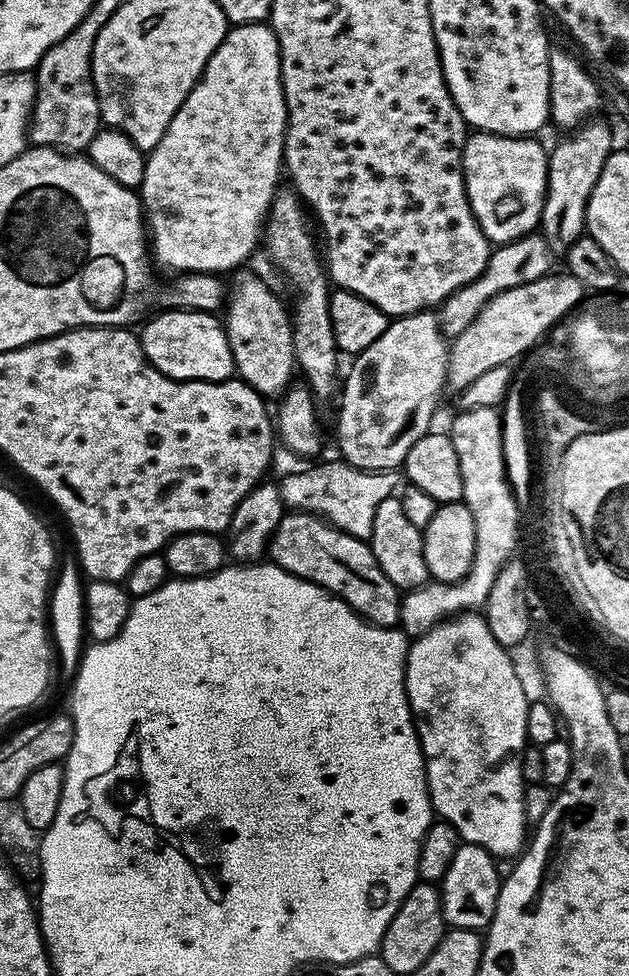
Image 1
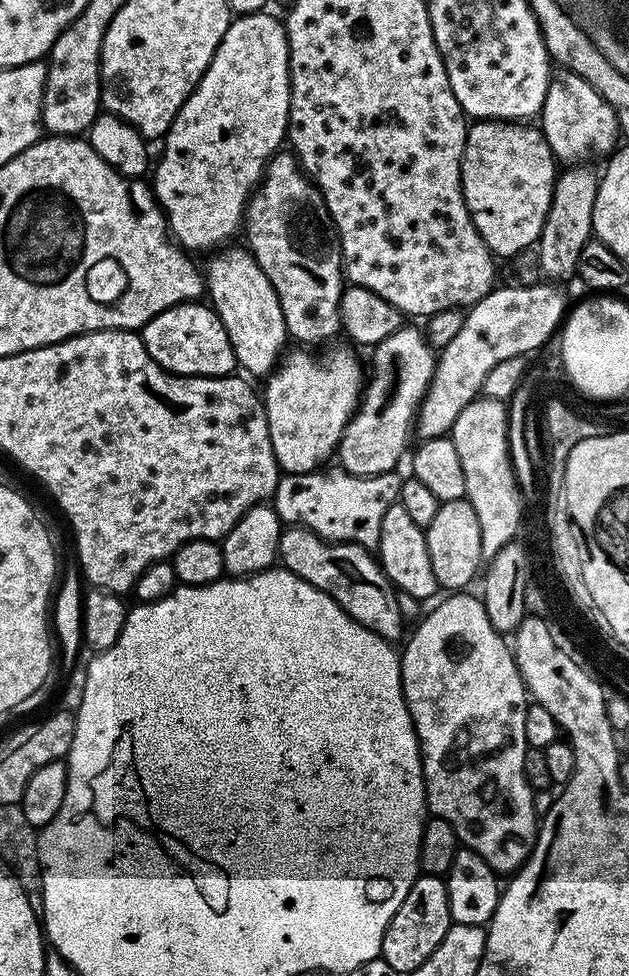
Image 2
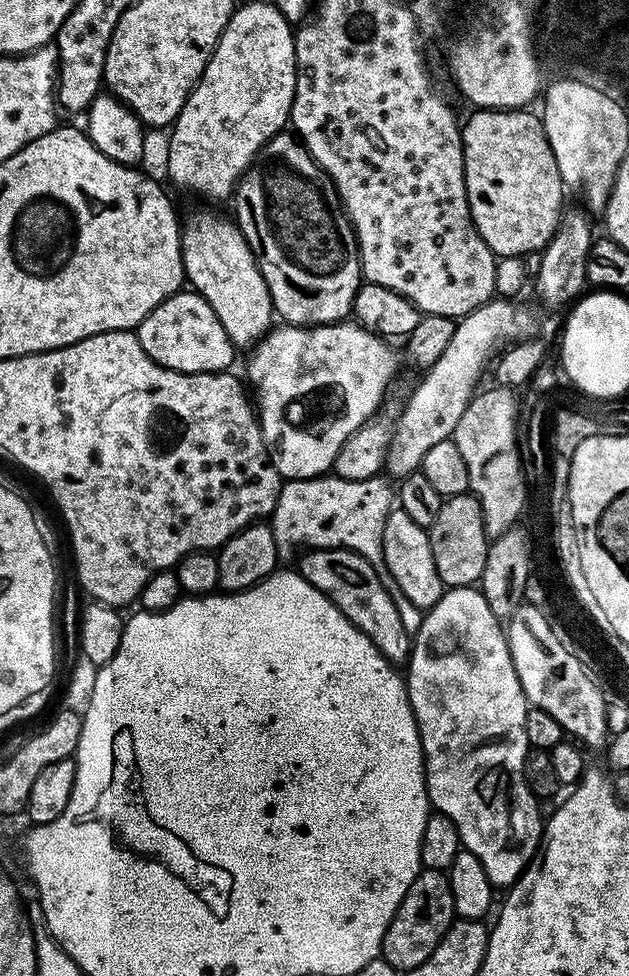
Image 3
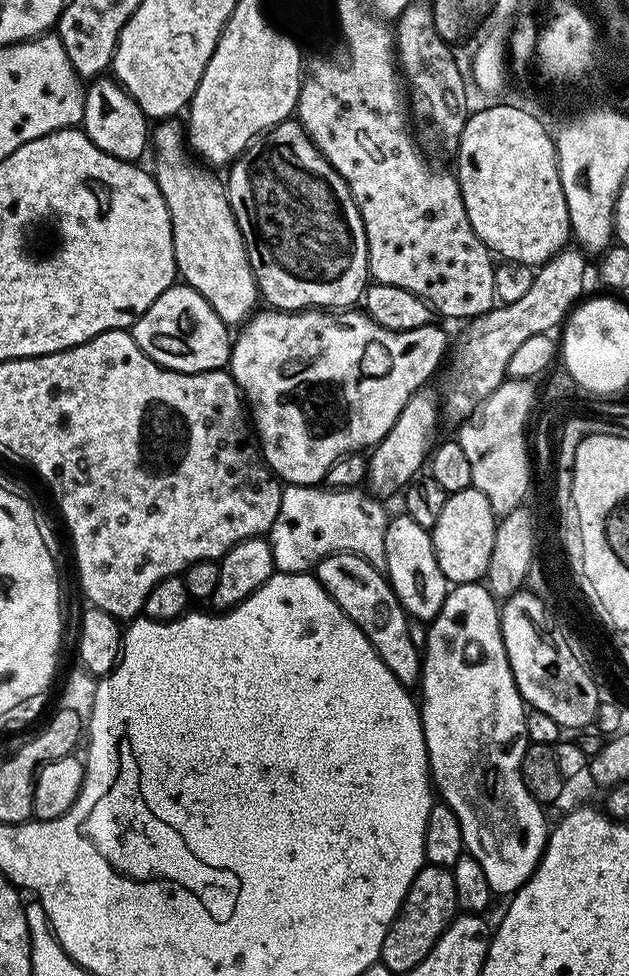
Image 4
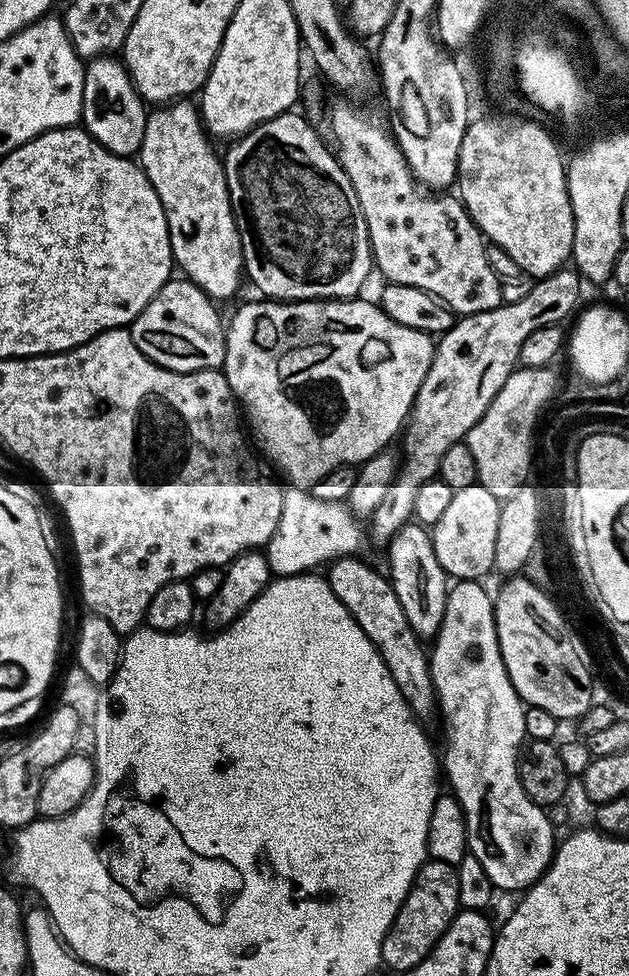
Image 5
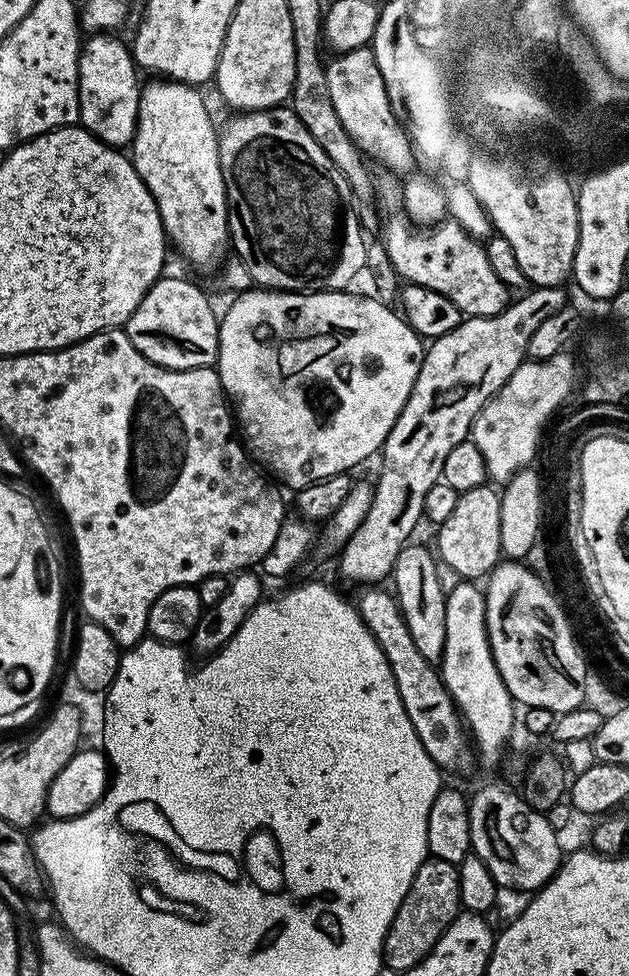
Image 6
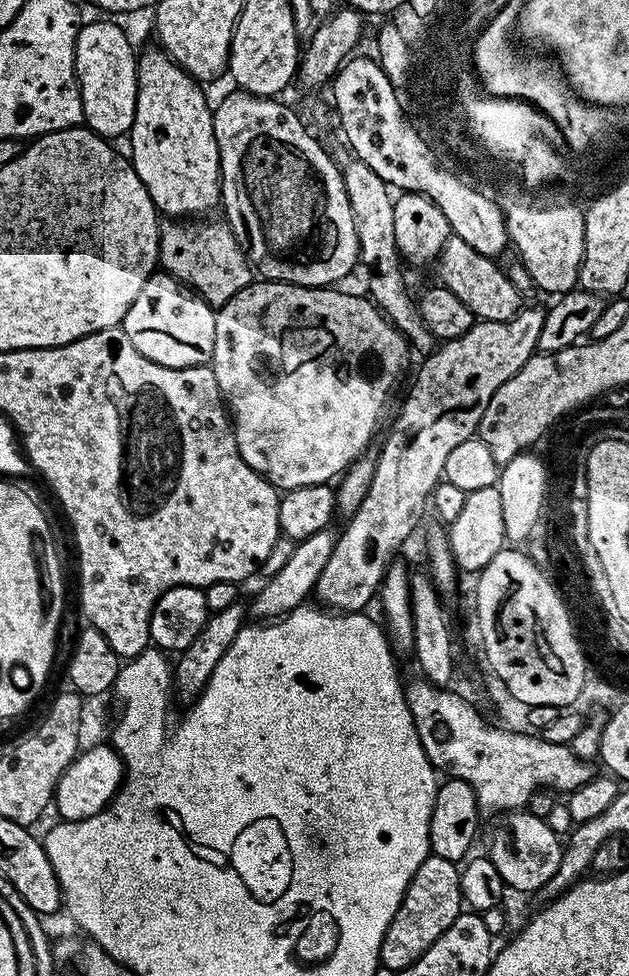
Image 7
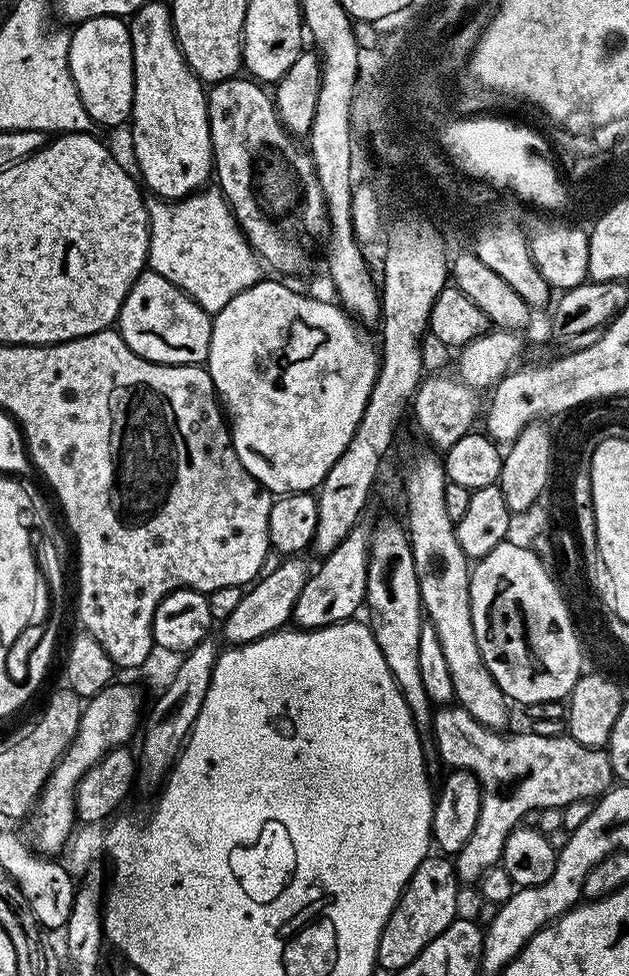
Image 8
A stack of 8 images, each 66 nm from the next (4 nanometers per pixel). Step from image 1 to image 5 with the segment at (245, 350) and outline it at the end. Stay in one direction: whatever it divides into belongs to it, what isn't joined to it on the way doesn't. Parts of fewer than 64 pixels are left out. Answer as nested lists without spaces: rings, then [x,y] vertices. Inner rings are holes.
[[[169,102],[148,112],[146,134],[142,134],[138,163],[166,210],[175,267],[179,271],[181,268],[184,271],[181,273],[197,284],[213,301],[221,302],[220,300],[230,299],[240,288],[240,276],[242,280],[245,275],[244,255],[240,245],[240,231],[232,213],[232,203],[226,186],[223,159],[218,152],[216,156],[212,149],[213,141],[206,131],[197,105],[188,103],[192,102]]]

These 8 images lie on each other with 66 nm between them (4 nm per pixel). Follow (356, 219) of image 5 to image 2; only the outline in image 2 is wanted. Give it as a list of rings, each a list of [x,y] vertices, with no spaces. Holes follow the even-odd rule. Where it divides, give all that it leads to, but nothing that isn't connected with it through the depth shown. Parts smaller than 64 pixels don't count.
[[[288,150],[277,151],[264,169],[264,179],[252,193],[246,209],[247,247],[252,257],[262,266],[270,286],[282,302],[282,314],[286,318],[289,337],[301,340],[301,345],[320,344],[341,331],[340,299],[346,287],[344,255],[340,252],[340,238],[336,235],[336,224],[328,212],[324,195],[313,181],[309,180],[300,161]]]

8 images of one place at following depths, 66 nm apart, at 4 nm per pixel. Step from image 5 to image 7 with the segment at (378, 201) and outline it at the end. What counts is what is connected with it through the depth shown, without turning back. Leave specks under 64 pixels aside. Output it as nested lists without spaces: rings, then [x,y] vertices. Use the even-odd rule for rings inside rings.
[[[451,235],[440,251],[440,259],[435,261],[434,269],[440,275],[439,283],[443,288],[466,302],[477,321],[502,322],[516,316],[522,307],[522,301],[515,282],[496,263],[493,257],[483,256],[472,246],[468,246],[462,238]]]

